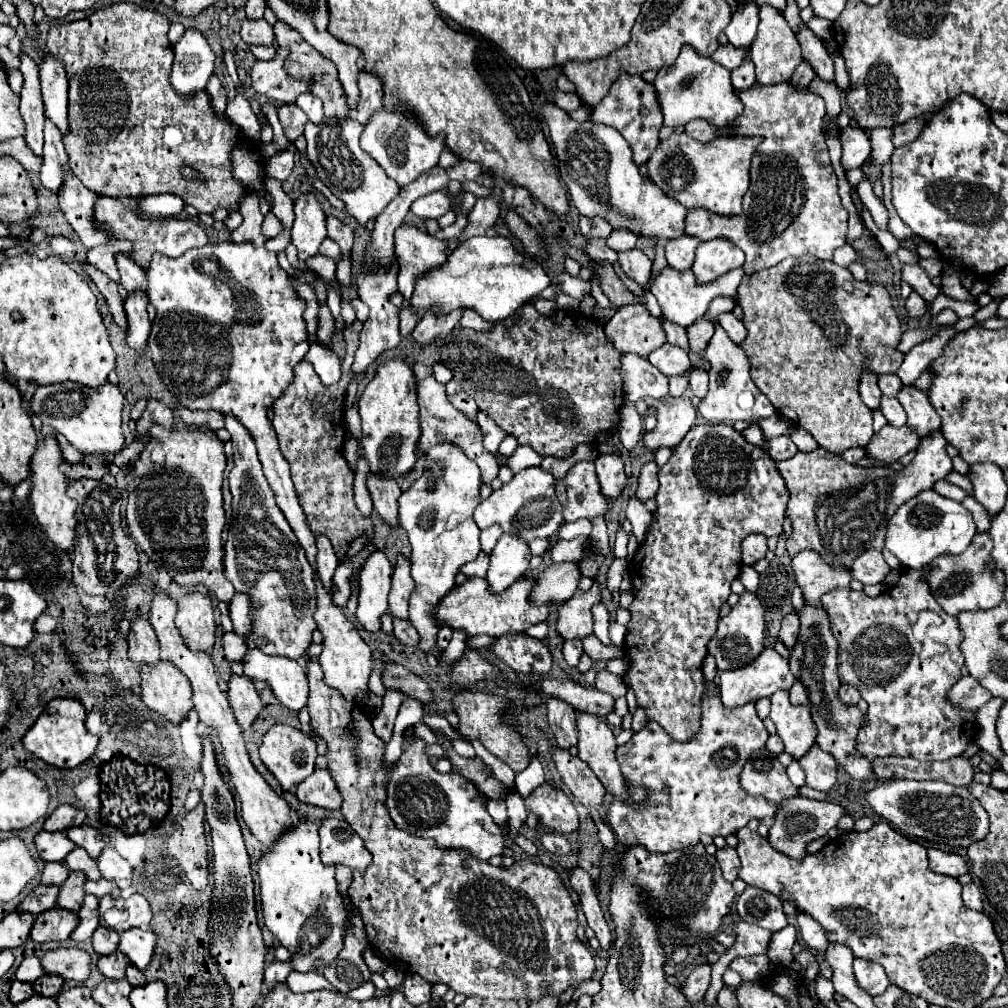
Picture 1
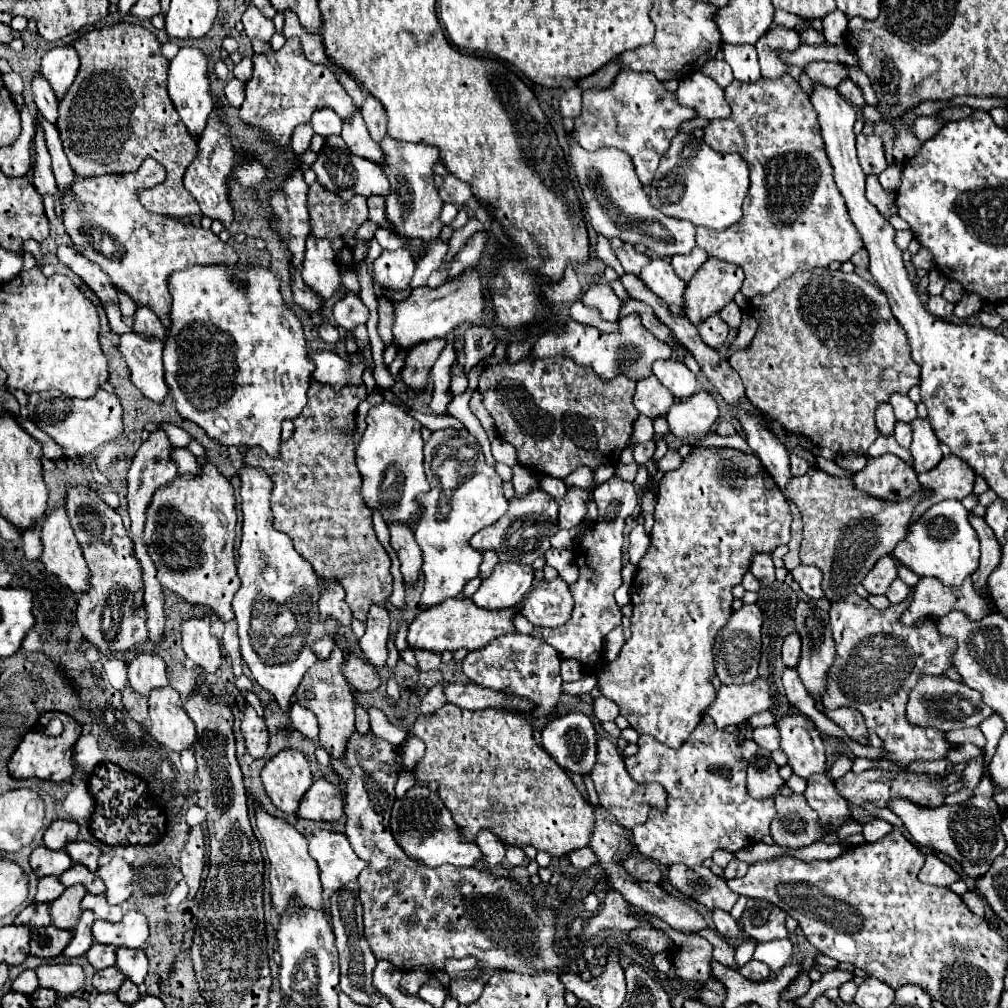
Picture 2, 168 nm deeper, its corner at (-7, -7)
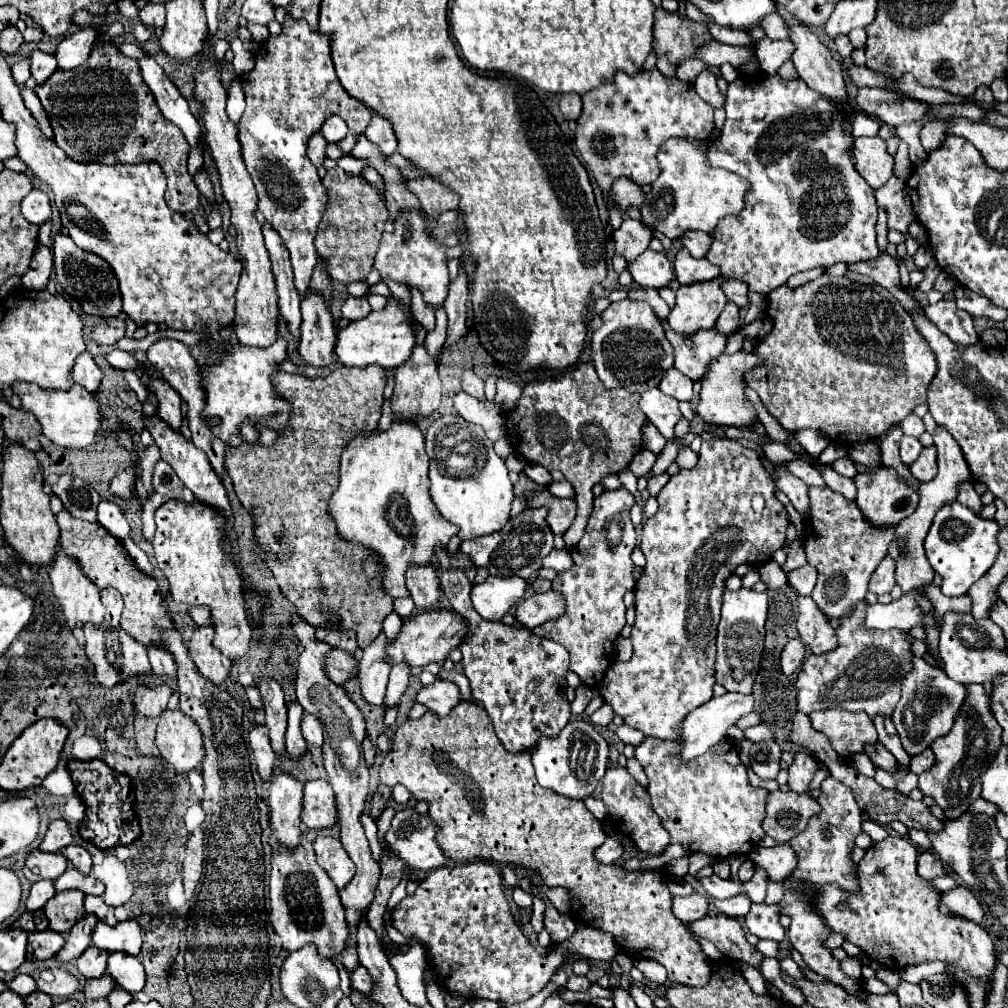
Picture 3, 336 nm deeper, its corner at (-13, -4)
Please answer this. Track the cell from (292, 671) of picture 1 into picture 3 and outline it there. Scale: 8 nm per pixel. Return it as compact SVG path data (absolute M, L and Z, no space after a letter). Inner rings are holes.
M309 713L303 715L301 729L303 729L303 737L309 745L321 747L321 743L323 743L323 725L313 715L309 715Z

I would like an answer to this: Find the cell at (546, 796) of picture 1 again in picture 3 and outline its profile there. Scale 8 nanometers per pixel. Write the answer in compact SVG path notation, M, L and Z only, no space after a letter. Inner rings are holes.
M461 701L447 717L439 717L435 715L433 711L427 711L423 717L419 719L413 719L413 721L405 721L397 733L393 735L393 745L391 745L391 751L389 755L383 759L381 767L379 767L379 777L381 777L381 783L393 787L397 783L403 783L413 797L417 797L419 801L425 799L429 801L429 815L433 817L433 821L441 827L439 835L437 835L437 841L441 843L441 849L445 851L445 855L449 855L455 863L463 863L465 859L487 859L487 861L493 861L493 863L515 863L515 865L523 865L527 869L533 869L533 871L539 871L541 873L541 879L547 887L565 887L569 889L571 893L571 917L573 919L579 919L579 921L585 921L587 925L593 925L601 931L607 931L615 937L615 941L619 943L619 947L627 953L633 953L637 957L649 957L649 959L657 959L661 965L665 965L667 973L669 973L669 979L673 979L675 983L681 983L681 985L689 985L689 987L705 987L709 981L711 981L711 959L703 953L699 941L685 929L685 925L681 923L681 919L677 919L671 911L671 903L673 903L673 897L665 885L665 877L661 877L659 873L651 873L651 871L625 871L623 867L619 865L601 865L595 861L593 857L593 851L605 841L605 831L603 831L603 825L601 821L581 803L581 799L567 799L563 795L557 795L555 791L549 791L549 789L543 789L537 779L535 779L535 771L533 771L533 763L531 763L531 755L533 751L521 751L517 755L505 751L503 743L497 739L495 731L493 731L493 725L491 725L491 719L489 715L485 713L485 709L481 705L477 705L475 701Z

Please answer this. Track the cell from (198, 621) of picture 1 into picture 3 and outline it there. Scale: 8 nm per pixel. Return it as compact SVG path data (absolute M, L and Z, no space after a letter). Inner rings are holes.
M197 627L191 641L189 641L189 657L197 665L199 673L207 677L209 681L221 685L225 677L229 675L229 669L225 665L225 659L221 651L213 645L215 627Z

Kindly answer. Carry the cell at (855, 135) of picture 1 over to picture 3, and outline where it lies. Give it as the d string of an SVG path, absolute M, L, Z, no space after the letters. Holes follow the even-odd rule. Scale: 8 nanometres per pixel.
M857 137L853 145L855 169L873 187L881 187L893 175L893 157L881 137Z

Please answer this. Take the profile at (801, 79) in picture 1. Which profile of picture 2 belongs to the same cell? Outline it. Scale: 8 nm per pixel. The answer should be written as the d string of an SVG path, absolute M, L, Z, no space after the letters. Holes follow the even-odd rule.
M809 62L805 66L811 82L821 82L825 86L839 86L839 82L847 80L847 68L835 62Z

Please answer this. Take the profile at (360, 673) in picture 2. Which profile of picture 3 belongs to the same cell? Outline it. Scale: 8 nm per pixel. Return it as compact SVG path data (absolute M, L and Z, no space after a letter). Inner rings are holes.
M333 649L333 655L329 655L329 659L325 659L325 669L329 671L329 679L333 679L333 683L345 685L353 675L357 675L359 663L351 653Z

